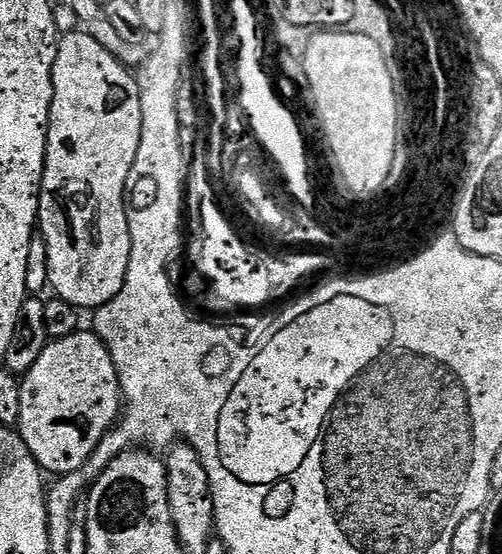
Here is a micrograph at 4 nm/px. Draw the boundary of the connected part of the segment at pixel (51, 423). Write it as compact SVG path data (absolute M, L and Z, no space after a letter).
M79 330L59 340L50 340L22 380L21 423L34 427L34 436L38 439L36 455L39 461L45 462L47 473L61 474L80 470L80 466L92 458L96 446L100 446L106 433L119 423L123 408L122 381L118 379L114 356L105 340L93 330Z

